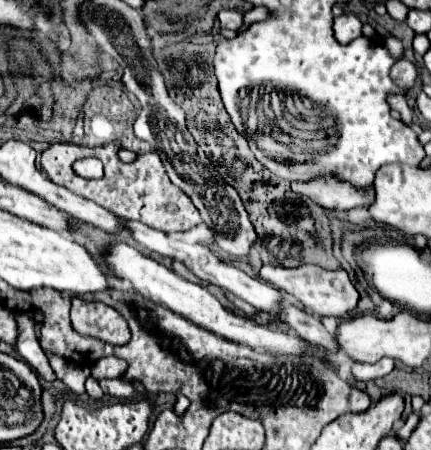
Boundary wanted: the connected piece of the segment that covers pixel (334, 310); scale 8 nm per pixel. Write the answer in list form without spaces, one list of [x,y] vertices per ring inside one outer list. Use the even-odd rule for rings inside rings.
[[[264,265],[260,271],[260,277],[274,285],[276,289],[290,293],[296,297],[306,309],[310,309],[314,315],[332,315],[332,317],[342,317],[344,313],[352,311],[358,303],[358,291],[354,283],[350,281],[348,273],[344,269],[338,271],[328,271],[318,265],[300,265],[294,269],[286,267],[276,267],[276,265]]]

